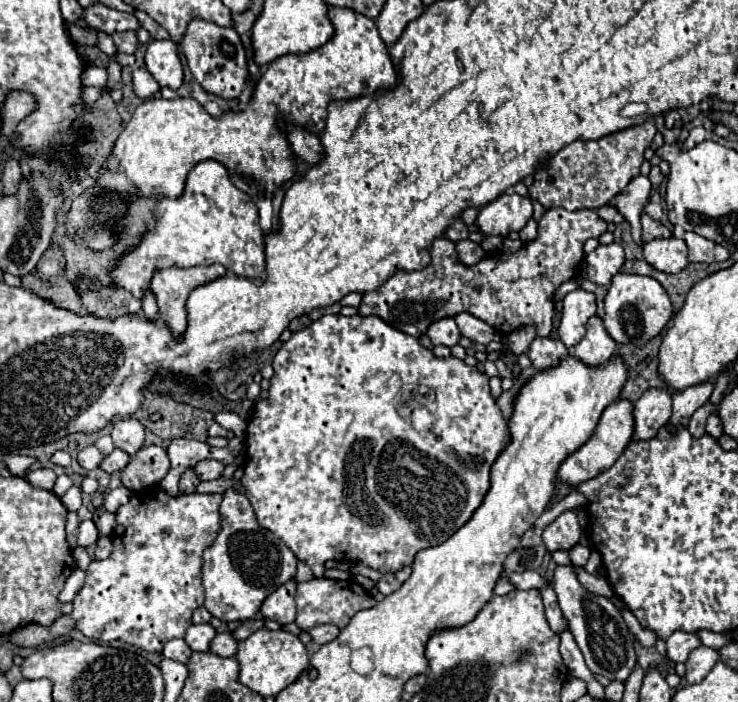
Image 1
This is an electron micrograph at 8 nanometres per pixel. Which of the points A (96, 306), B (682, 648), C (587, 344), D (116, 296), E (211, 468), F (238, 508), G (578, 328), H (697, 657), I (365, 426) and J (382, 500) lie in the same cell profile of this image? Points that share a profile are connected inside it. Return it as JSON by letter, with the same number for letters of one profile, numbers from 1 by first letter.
{"A":1,"B":2,"C":3,"D":1,"E":4,"F":5,"G":6,"H":7,"I":8,"J":8}

